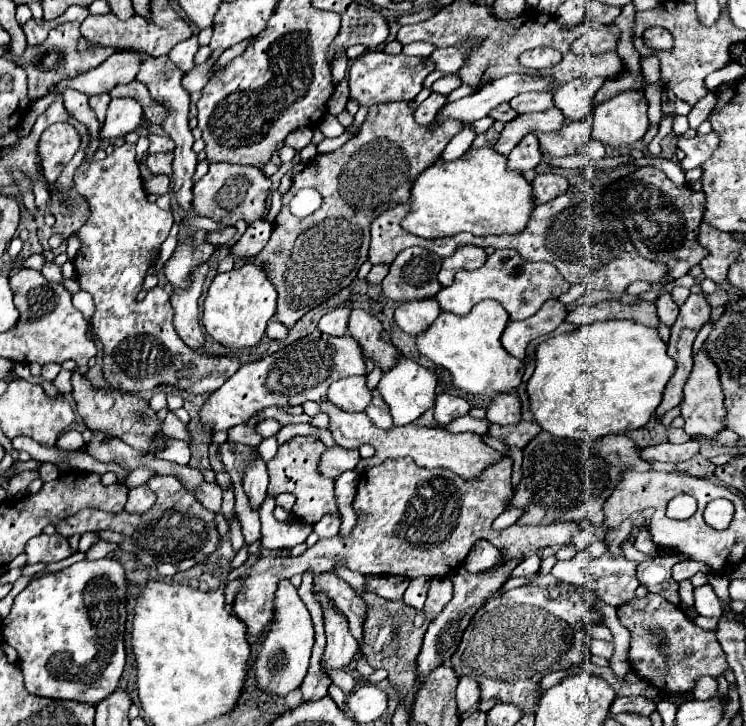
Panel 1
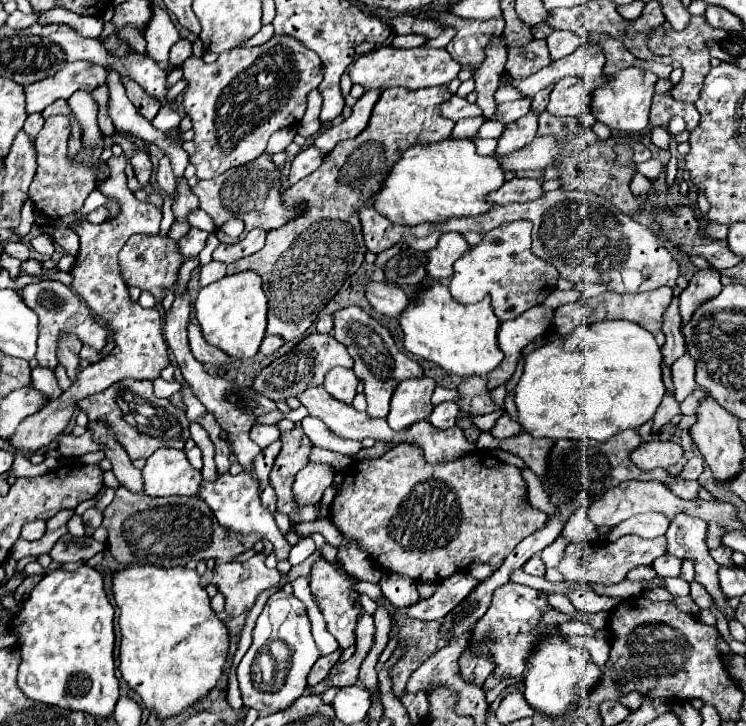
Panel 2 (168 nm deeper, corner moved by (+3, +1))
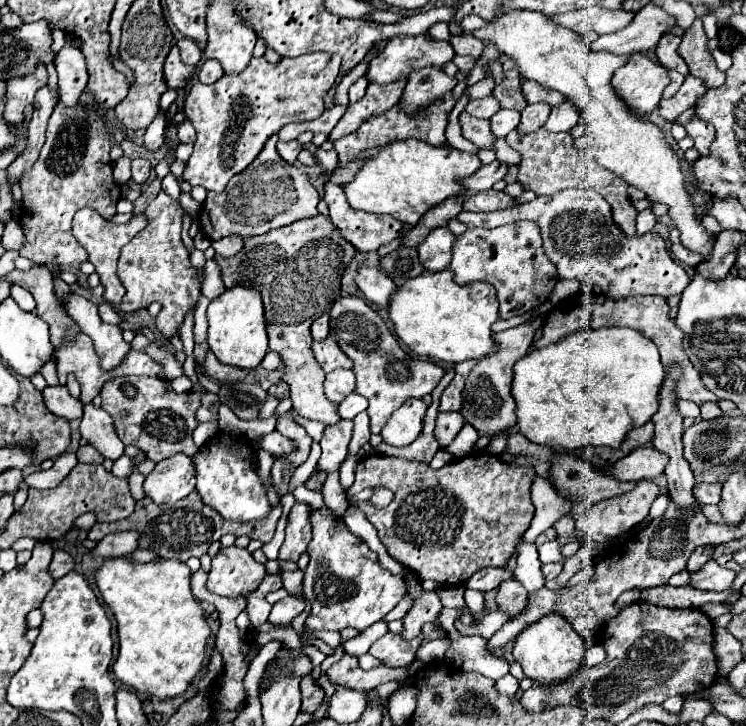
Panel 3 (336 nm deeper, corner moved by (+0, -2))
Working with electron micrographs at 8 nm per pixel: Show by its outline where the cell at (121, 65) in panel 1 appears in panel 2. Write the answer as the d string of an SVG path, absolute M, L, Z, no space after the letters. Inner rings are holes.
M76 61L60 69L56 75L36 81L26 87L26 111L40 113L54 99L68 99L74 91L94 91L98 85L106 85L108 71L102 65L88 61Z

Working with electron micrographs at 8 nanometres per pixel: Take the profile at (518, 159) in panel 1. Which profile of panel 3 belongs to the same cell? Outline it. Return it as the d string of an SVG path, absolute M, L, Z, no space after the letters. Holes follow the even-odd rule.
M537 102L537 104L527 104L527 108L521 112L521 124L519 124L519 132L527 134L527 132L535 132L539 130L547 116L549 116L549 110L551 106L545 104L545 102Z

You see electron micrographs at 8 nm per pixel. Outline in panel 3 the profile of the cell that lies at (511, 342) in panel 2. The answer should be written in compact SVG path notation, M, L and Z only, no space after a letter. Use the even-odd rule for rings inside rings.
M535 318L531 322L525 322L521 326L495 334L495 342L497 342L495 354L489 354L487 358L483 358L483 362L479 362L467 376L465 388L463 388L463 406L461 406L459 414L463 416L465 424L471 424L479 432L479 436L493 438L493 436L517 432L515 400L511 396L513 364L529 352L531 344L533 344L533 336L541 326L543 326L543 318ZM489 382L493 386L489 386Z

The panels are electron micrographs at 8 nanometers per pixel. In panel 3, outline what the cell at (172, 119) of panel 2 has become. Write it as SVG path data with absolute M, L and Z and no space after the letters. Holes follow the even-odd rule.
M157 116L143 136L143 148L149 152L157 152L163 144L165 144L165 118Z

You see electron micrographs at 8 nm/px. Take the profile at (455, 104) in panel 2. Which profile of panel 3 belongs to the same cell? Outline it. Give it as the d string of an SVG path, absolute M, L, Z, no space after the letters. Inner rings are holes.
M461 112L459 124L461 124L463 136L471 140L475 146L485 148L485 150L495 150L495 136L491 132L489 120L479 120L479 118L469 116L467 112Z

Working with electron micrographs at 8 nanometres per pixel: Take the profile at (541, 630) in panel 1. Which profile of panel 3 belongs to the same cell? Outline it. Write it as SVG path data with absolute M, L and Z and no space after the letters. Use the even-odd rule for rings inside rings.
M509 578L509 580L501 582L499 592L497 592L499 610L507 612L509 616L517 616L525 608L527 596L529 596L527 590L515 578Z

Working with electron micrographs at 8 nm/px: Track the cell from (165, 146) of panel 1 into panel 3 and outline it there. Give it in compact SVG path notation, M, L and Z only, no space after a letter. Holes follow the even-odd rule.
M159 192L159 196L145 208L143 214L147 216L147 226L121 248L117 274L127 288L121 310L135 312L147 308L151 302L163 304L163 310L157 316L157 330L169 340L173 334L179 334L187 312L195 308L201 296L205 274L193 268L189 262L189 252L181 242L183 208L179 202L169 198L165 192Z

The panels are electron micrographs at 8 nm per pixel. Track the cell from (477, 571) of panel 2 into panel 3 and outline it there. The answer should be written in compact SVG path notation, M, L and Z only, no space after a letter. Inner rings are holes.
M481 568L465 582L465 588L473 588L473 590L479 590L479 592L489 592L489 590L497 588L509 576L511 576L511 572L507 568Z

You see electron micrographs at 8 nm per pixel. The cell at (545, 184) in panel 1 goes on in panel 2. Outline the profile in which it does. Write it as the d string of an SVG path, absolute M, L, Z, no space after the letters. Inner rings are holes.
M512 179L504 183L498 191L488 195L488 201L498 203L498 205L508 205L508 203L526 203L532 199L538 199L544 195L542 181L538 179Z

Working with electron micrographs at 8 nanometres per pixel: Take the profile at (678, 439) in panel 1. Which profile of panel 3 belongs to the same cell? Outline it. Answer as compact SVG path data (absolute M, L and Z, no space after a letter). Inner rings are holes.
M703 402L703 404L701 404L701 418L703 418L703 420L713 420L713 418L717 418L719 414L723 414L723 412L721 412L721 408L719 408L715 402Z

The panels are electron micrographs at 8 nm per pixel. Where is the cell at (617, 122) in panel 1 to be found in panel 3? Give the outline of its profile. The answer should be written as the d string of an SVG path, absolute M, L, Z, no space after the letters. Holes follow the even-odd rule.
M631 54L627 64L615 70L613 88L639 116L651 114L669 84L669 70L645 54Z

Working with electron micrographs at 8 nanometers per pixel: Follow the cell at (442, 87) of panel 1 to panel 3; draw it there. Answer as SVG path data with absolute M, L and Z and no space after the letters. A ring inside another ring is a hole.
M487 74L483 80L479 80L477 84L473 84L469 88L469 94L471 94L471 98L485 98L493 92L493 88L495 88L495 78Z

